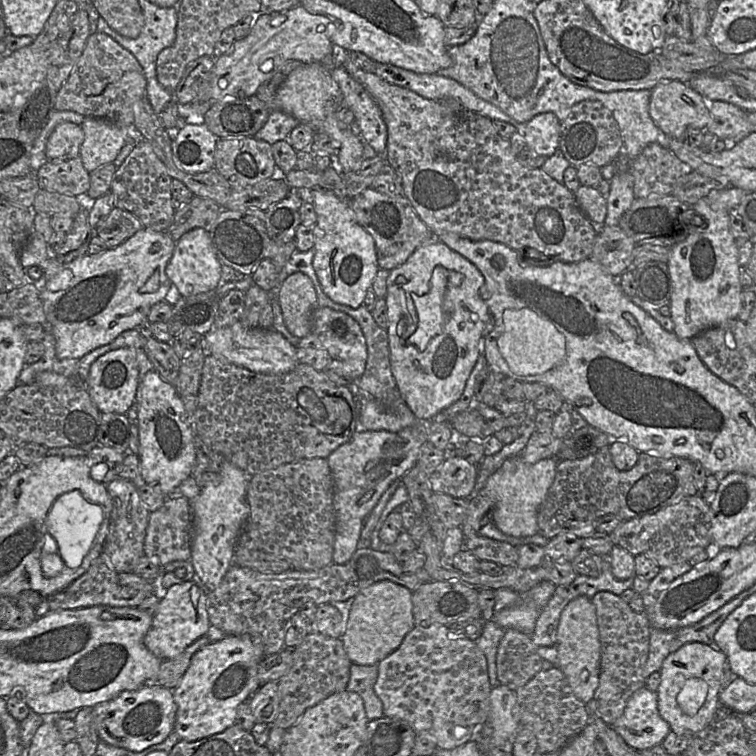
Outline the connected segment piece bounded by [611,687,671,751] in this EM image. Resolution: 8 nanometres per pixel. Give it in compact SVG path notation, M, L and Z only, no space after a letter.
M642 687L632 694L623 714L611 725L636 751L660 744L671 731L660 716L657 703L657 693Z

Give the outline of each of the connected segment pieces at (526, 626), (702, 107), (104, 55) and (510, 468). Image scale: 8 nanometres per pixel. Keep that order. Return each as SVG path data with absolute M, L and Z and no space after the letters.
M544 580L519 595L516 605L494 613L492 621L503 629L516 629L531 635L536 626L537 618L553 596L556 585Z
M662 80L651 89L649 114L665 135L678 140L686 140L690 129L705 129L711 120L708 101L679 80Z
M96 31L87 39L85 48L68 79L58 90L55 110L75 111L85 117L108 119L117 125L134 126L134 104L146 94L147 81L143 68L135 56L109 35Z
M514 456L507 458L500 468L488 477L479 494L492 500L492 522L501 532L517 538L539 533L538 510L555 479L557 465L556 457L529 464L524 462L520 456Z

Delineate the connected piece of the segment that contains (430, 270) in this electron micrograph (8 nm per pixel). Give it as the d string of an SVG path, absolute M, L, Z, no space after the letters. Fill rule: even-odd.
M434 238L429 243L425 243L418 247L402 265L390 270L389 276L387 278L387 294L385 299L387 305L387 334L391 372L402 399L418 420L432 420L432 418L436 417L461 397L469 375L473 370L479 356L479 340L482 337L482 332L489 316L489 308L486 303L488 298L489 292L486 288L485 280L478 268L469 260L453 251L436 238ZM408 294L410 294L412 297L416 308L418 318L417 324L414 323L407 310Z

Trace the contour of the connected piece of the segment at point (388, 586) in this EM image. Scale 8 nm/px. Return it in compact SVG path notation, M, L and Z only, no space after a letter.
M389 580L362 589L348 604L346 628L342 641L352 663L377 665L394 652L414 629L413 591Z

